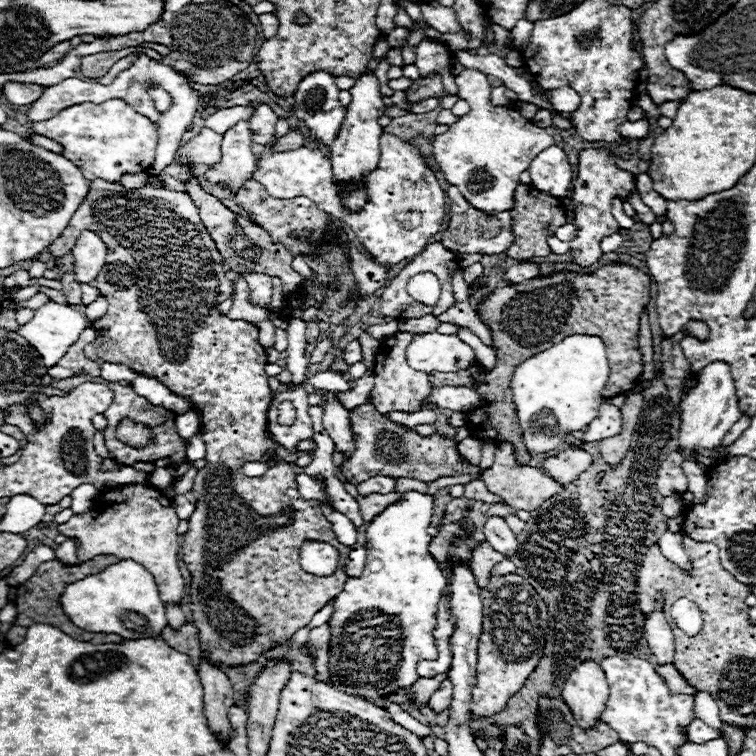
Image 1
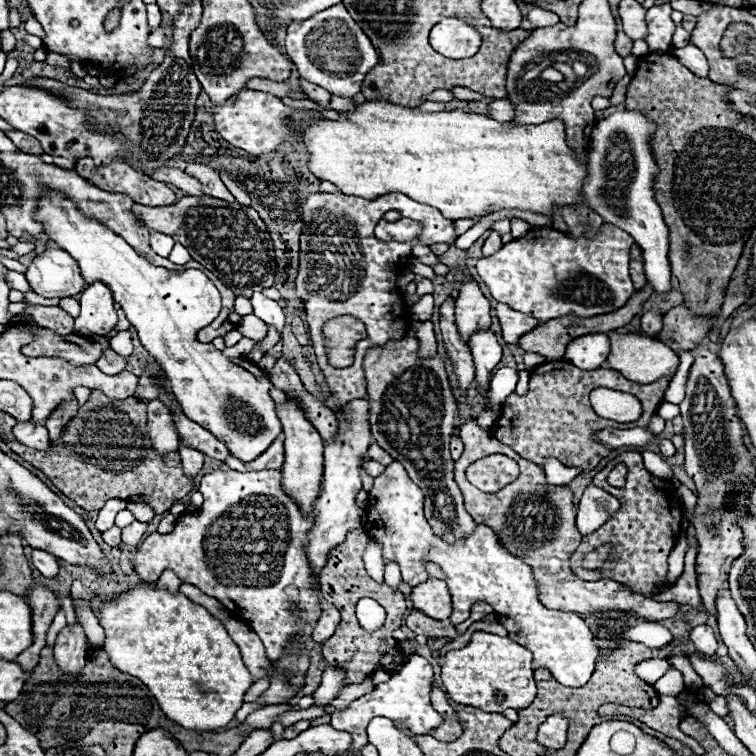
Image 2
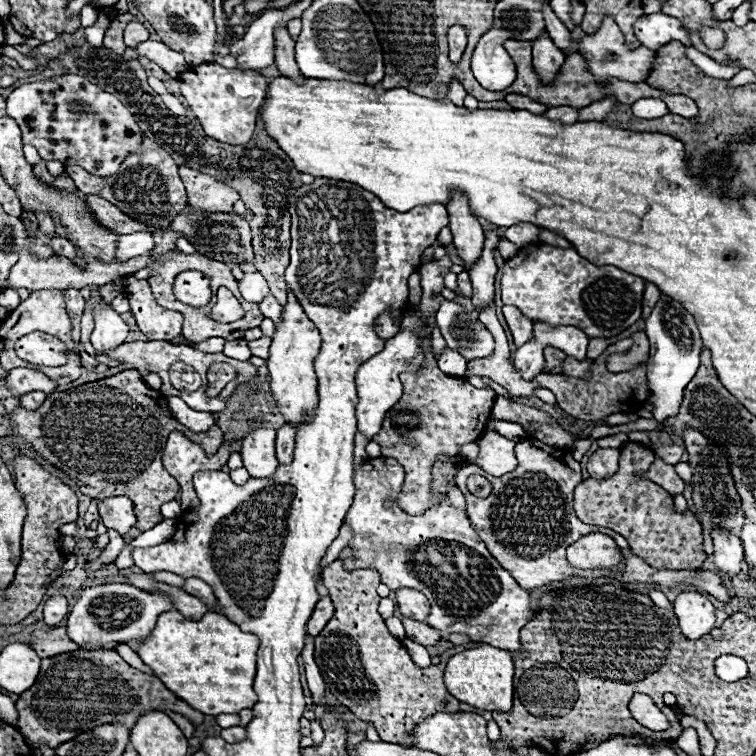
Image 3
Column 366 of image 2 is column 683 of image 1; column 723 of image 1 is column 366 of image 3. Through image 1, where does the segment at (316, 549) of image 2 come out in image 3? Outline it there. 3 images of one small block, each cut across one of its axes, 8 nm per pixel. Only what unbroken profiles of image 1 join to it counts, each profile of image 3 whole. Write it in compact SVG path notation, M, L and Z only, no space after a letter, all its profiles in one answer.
M400 330L396 336L392 336L386 342L382 352L372 356L372 360L364 362L358 368L358 372L356 372L356 386L358 386L356 418L358 418L358 432L362 432L368 440L372 440L372 436L376 436L376 432L380 430L380 424L382 424L388 408L392 408L392 404L396 404L396 400L400 400L400 380L398 380L400 372L416 370L422 360L424 360L424 356L422 356L422 348L420 348L420 340L418 340L416 332Z

